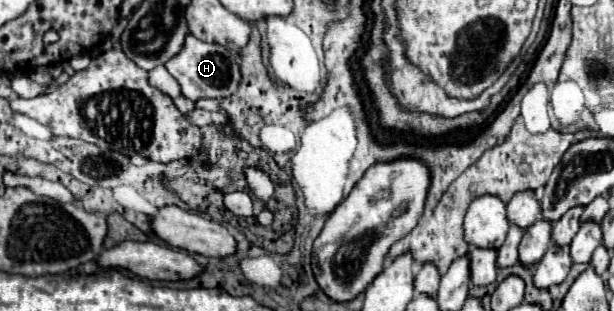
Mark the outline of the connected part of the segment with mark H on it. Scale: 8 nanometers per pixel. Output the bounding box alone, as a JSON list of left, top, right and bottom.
[164,35,240,99]

